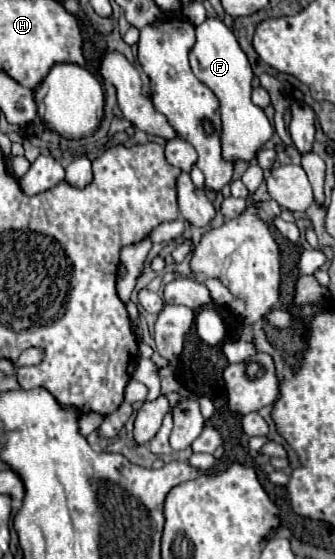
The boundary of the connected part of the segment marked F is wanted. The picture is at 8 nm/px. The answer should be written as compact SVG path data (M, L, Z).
M205 19L197 25L197 43L189 53L195 77L205 83L221 101L221 151L227 161L253 161L257 151L273 137L275 129L265 117L263 109L251 101L253 69L247 55L241 51L235 35L219 19Z

